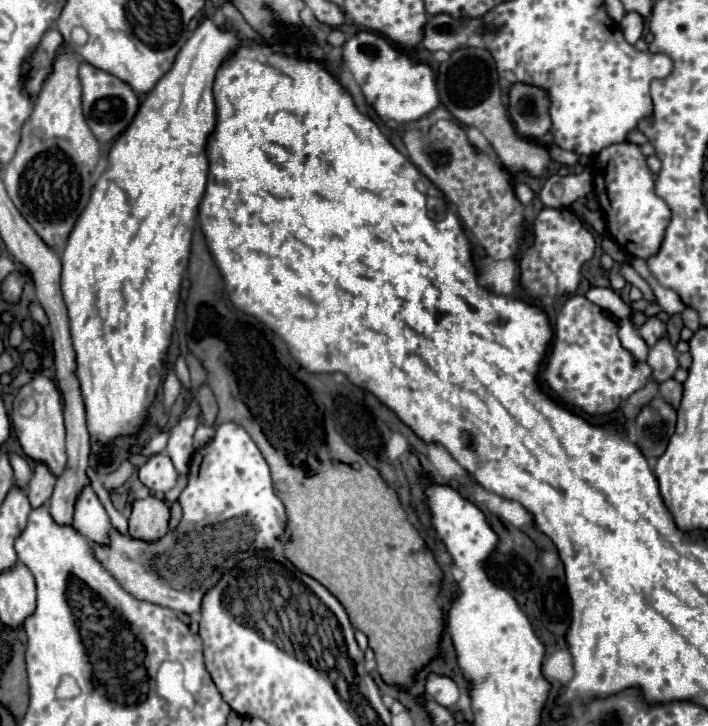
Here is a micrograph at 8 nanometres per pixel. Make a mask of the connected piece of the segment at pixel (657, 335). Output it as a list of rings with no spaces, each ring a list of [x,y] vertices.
[[[649,316],[645,324],[637,326],[637,334],[645,340],[645,344],[655,346],[663,336],[665,336],[665,324],[657,316]]]

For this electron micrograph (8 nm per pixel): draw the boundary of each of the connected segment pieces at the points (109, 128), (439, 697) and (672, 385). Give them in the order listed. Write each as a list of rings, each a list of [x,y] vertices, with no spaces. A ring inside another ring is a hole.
[[[81,62],[79,78],[81,78],[81,86],[83,86],[83,114],[85,114],[89,128],[93,130],[95,138],[99,142],[109,142],[109,140],[117,138],[129,126],[129,122],[133,120],[133,116],[139,108],[137,94],[127,84],[117,80],[115,76],[111,76],[99,68],[93,68],[87,62]]]
[[[429,674],[425,688],[427,688],[427,694],[431,694],[445,708],[449,708],[451,704],[455,704],[459,700],[459,688],[457,688],[457,684],[453,680],[445,678],[445,676]]]
[[[671,378],[671,380],[665,380],[665,382],[659,386],[659,394],[661,394],[673,408],[677,408],[677,406],[679,406],[679,400],[681,400],[681,384],[675,382],[673,378]]]

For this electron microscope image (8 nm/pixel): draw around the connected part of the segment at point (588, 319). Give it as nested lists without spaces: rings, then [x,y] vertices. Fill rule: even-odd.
[[[571,296],[565,302],[555,322],[555,342],[553,342],[549,364],[545,370],[545,380],[551,390],[555,390],[565,402],[585,410],[587,414],[599,414],[599,412],[615,410],[621,400],[629,398],[635,390],[639,390],[647,382],[649,374],[651,374],[651,368],[645,362],[635,364],[631,354],[623,350],[617,338],[617,322],[611,318],[607,310],[591,304],[585,296]]]

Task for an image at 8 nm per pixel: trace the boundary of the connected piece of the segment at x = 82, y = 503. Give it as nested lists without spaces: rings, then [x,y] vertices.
[[[89,484],[81,488],[81,496],[77,496],[77,508],[75,508],[71,524],[91,544],[109,544],[111,522],[103,504],[99,502],[97,494],[93,492]]]

